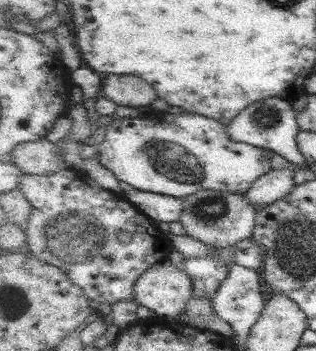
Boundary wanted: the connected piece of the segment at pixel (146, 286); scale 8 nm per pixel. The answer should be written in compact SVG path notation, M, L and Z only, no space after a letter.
M170 259L149 269L136 285L137 300L153 312L179 318L195 295L191 274Z

